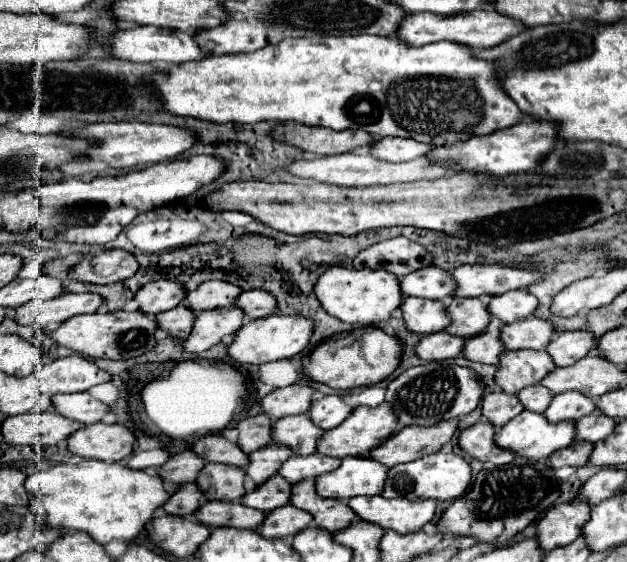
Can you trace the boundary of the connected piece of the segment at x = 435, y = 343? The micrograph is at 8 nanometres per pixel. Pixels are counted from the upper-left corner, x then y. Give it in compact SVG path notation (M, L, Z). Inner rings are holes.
M445 332L423 336L417 346L417 356L431 362L431 360L449 360L461 356L461 348L465 346L463 338L449 336Z

